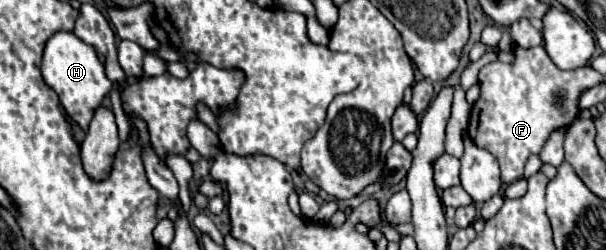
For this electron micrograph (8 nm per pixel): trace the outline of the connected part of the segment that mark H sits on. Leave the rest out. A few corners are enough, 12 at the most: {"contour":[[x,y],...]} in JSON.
{"contour":[[57,32],[43,52],[43,80],[67,116],[89,126],[115,82],[97,50]]}

